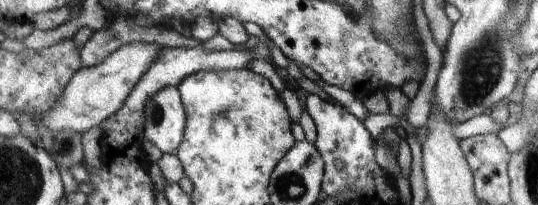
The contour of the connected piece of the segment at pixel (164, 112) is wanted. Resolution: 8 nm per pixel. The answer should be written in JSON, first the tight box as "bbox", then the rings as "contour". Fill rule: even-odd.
{"bbox":[144,87,186,154],"contour":[[[162,87],[144,107],[145,139],[163,154],[175,154],[184,139],[185,121],[186,111],[178,88]]]}

